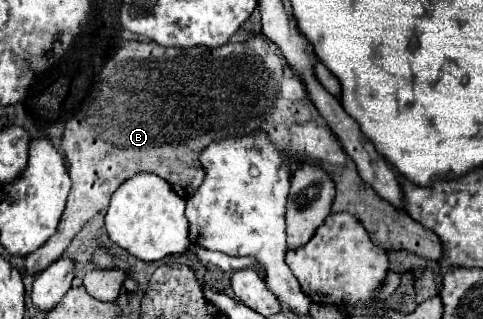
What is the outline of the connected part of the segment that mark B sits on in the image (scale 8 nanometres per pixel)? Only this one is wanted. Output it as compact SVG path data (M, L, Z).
M260 34L260 36L248 38L246 42L228 42L220 48L204 48L204 46L166 48L156 42L138 42L138 40L122 42L118 46L114 56L102 68L88 98L66 120L62 146L68 156L72 190L70 190L68 204L60 220L58 232L48 240L48 244L44 244L42 248L26 256L26 264L24 264L26 272L36 276L44 268L48 268L52 262L56 262L64 254L66 246L76 236L76 232L94 214L108 208L112 192L130 176L138 172L154 172L164 180L168 180L178 196L188 198L192 196L192 192L196 192L196 188L200 188L204 180L204 168L200 168L200 152L208 144L224 136L228 138L246 136L246 134L252 134L254 130L266 132L272 144L276 146L276 150L282 152L292 162L318 166L318 160L320 160L320 166L332 176L336 184L332 214L348 212L356 216L368 232L372 232L378 222L384 222L390 228L390 242L394 244L394 250L408 250L436 262L442 260L444 246L440 244L440 238L436 234L432 234L420 222L412 220L404 210L382 200L368 184L360 180L356 166L346 156L340 142L334 140L336 134L328 128L320 112L312 108L312 100L308 100L308 90L302 76L292 72L288 64L284 64L284 54L280 52L280 48L276 48L276 44L272 44L272 40L268 40L264 34Z

